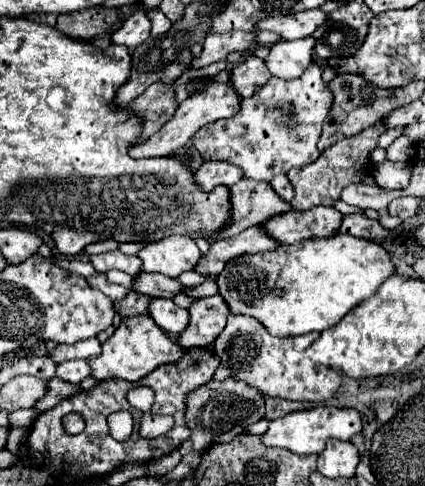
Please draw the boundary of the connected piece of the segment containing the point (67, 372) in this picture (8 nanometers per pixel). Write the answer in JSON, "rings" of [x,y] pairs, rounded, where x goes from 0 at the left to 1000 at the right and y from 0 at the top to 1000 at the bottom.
{"rings":[[[148,743],[134,751],[134,776],[162,788],[191,788],[200,776],[214,772],[205,743]]]}

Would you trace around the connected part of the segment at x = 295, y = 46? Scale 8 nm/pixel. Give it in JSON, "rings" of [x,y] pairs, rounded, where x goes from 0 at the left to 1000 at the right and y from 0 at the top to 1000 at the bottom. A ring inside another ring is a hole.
{"rings":[[[694,80],[694,84],[656,84],[638,97],[633,117],[624,121],[633,146],[661,163],[704,158],[736,130],[741,80]]]}

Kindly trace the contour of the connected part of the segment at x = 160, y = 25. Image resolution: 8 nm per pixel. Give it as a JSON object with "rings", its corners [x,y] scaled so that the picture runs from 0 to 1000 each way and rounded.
{"rings":[[[365,19],[365,23],[355,23],[351,27],[351,35],[355,35],[355,47],[360,47],[360,60],[355,60],[355,68],[369,68],[369,72],[379,72],[379,68],[388,68],[398,56],[402,56],[402,43],[374,23],[374,19]]]}

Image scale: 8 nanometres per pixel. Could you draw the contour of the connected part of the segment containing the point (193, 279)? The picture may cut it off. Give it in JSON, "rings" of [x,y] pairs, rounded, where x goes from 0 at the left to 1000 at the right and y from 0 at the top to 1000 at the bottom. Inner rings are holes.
{"rings":[[[442,558],[426,564],[416,574],[431,588],[449,591],[464,584],[473,584],[489,574],[506,576],[508,570],[489,570],[482,566],[466,564],[459,558]]]}

